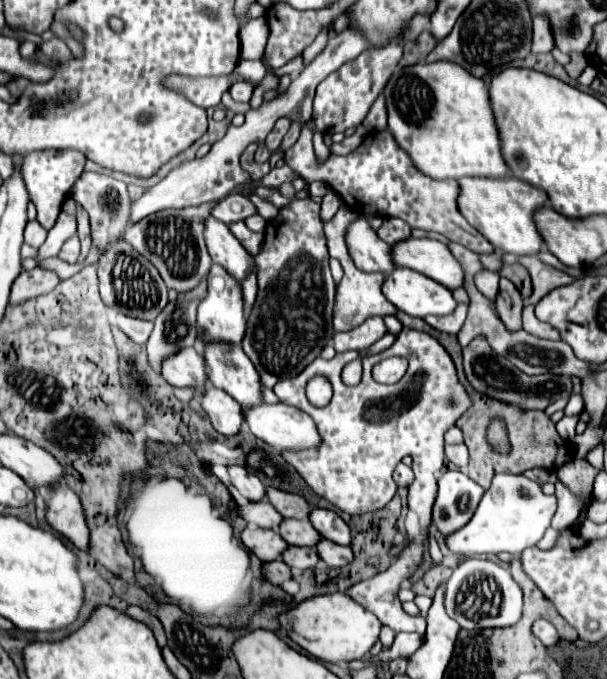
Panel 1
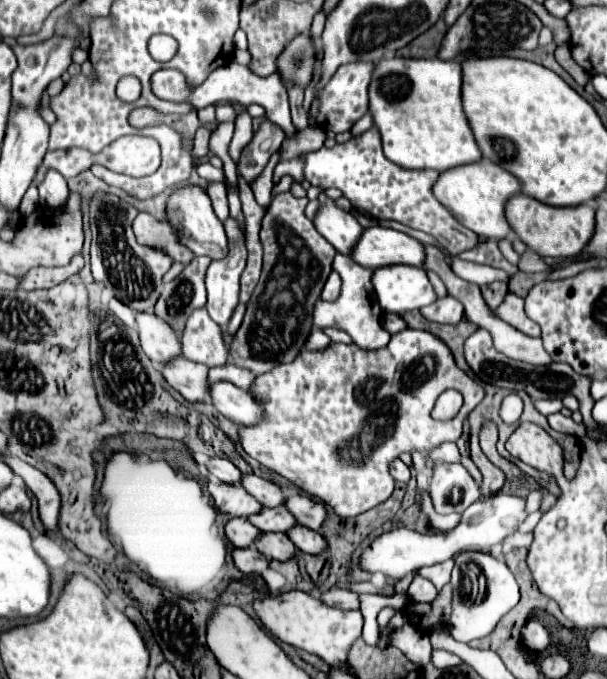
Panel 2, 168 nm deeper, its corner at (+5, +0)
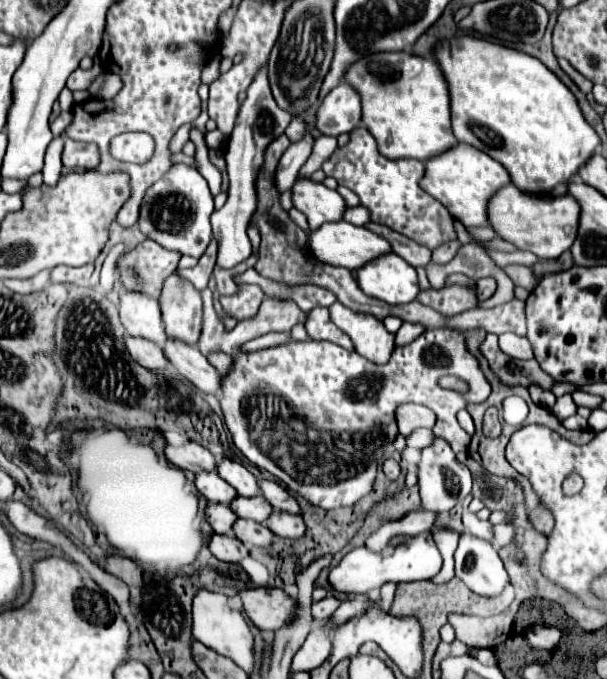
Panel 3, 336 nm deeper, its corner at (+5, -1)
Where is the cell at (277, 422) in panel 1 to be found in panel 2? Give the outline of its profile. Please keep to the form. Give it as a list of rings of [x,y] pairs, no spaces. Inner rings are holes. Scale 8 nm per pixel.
[[[216,382],[210,386],[212,404],[222,412],[228,420],[242,426],[256,426],[266,418],[266,412],[258,400],[252,398],[250,392],[230,384]]]

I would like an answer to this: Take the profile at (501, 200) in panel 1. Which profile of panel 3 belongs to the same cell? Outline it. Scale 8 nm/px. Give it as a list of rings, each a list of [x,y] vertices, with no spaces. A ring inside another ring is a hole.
[[[458,143],[458,149],[450,149],[450,153],[434,157],[434,161],[426,161],[420,187],[434,199],[438,199],[454,219],[462,221],[466,227],[476,227],[476,225],[488,225],[486,205],[490,197],[508,183],[510,175],[498,161],[494,161],[484,151],[474,149],[472,145]]]

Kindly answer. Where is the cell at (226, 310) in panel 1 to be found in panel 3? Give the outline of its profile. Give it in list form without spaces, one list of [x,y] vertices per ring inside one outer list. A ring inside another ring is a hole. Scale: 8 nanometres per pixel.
[[[262,65],[262,69],[258,69],[258,73],[254,75],[254,81],[250,83],[250,87],[246,91],[246,99],[240,105],[236,125],[234,125],[234,131],[228,141],[228,149],[226,149],[226,171],[228,171],[228,179],[230,179],[228,201],[222,209],[214,211],[210,217],[212,233],[218,241],[218,265],[220,267],[232,269],[238,263],[242,263],[244,259],[248,259],[252,253],[252,245],[246,235],[246,227],[256,209],[254,181],[256,181],[258,169],[264,163],[266,145],[272,143],[276,137],[280,137],[286,131],[286,127],[290,125],[290,121],[292,121],[292,115],[282,111],[274,101],[274,97],[270,93],[266,65]]]

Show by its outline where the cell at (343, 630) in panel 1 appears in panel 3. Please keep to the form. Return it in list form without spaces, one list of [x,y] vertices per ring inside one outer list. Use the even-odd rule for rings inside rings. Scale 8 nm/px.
[[[256,587],[256,589],[244,589],[238,593],[242,603],[244,603],[244,613],[248,619],[262,631],[274,633],[282,625],[286,625],[294,617],[294,599],[288,597],[282,589],[276,587]]]

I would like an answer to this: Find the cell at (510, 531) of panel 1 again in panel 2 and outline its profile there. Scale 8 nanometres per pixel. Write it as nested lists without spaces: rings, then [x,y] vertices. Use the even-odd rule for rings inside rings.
[[[496,492],[486,500],[478,500],[462,512],[462,518],[456,528],[440,534],[420,534],[408,528],[398,528],[378,536],[362,554],[360,564],[368,572],[382,572],[390,578],[404,578],[416,568],[432,566],[444,560],[454,558],[460,552],[490,552],[492,546],[502,544],[506,536],[518,532],[520,524],[526,520],[526,500],[522,496],[512,496],[504,492]]]

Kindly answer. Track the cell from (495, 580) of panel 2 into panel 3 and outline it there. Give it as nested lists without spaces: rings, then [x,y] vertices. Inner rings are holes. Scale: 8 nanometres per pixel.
[[[460,535],[454,559],[456,575],[478,595],[496,597],[510,581],[496,549],[474,535]]]

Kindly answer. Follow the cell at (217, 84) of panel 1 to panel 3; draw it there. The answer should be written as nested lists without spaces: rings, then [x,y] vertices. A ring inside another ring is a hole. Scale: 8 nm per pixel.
[[[360,125],[354,131],[350,131],[348,145],[342,149],[336,149],[336,153],[330,157],[330,161],[324,163],[322,169],[328,177],[334,177],[338,185],[352,189],[360,197],[362,205],[370,211],[372,221],[378,221],[410,237],[412,241],[418,241],[420,245],[428,249],[436,249],[438,245],[456,239],[456,233],[452,227],[452,215],[448,213],[448,209],[444,209],[440,201],[430,197],[418,185],[418,181],[424,175],[422,161],[386,159],[384,155],[380,155],[376,141],[366,127]]]

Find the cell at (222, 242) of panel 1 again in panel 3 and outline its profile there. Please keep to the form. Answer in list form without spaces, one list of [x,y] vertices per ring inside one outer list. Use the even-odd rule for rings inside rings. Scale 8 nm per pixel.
[[[176,163],[172,165],[172,169],[168,169],[162,181],[156,181],[146,191],[146,197],[142,199],[140,205],[138,227],[148,239],[156,241],[168,251],[180,251],[182,255],[200,257],[206,251],[212,237],[212,227],[210,227],[212,211],[214,211],[214,201],[206,179],[194,167]]]

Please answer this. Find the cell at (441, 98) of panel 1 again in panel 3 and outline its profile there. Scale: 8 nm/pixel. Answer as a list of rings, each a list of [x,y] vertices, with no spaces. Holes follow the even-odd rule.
[[[372,53],[370,57],[356,61],[356,65],[350,65],[346,69],[344,81],[348,85],[354,85],[362,97],[362,123],[372,133],[372,137],[378,143],[378,149],[388,159],[418,159],[426,161],[450,147],[454,147],[458,141],[450,129],[450,93],[446,79],[434,59],[424,59],[412,53]]]

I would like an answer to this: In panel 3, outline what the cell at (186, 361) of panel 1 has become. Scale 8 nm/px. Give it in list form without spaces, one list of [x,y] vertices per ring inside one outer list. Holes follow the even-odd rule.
[[[124,291],[120,297],[120,321],[134,337],[146,337],[158,345],[166,341],[160,305],[152,297]]]

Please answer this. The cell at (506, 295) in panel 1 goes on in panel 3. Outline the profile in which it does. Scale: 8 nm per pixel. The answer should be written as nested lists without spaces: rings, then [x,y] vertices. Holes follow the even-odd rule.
[[[484,277],[480,281],[476,281],[476,295],[478,295],[478,301],[484,301],[484,299],[490,299],[496,291],[496,281],[492,277]]]

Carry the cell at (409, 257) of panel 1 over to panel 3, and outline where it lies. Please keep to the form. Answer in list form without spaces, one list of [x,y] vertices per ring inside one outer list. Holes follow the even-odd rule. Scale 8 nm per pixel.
[[[336,221],[334,225],[322,225],[316,233],[308,233],[308,249],[312,257],[320,257],[320,263],[326,265],[336,265],[336,267],[346,267],[346,269],[358,269],[372,261],[378,255],[384,255],[390,251],[390,243],[376,235],[370,233],[364,227],[356,227],[346,221]]]

